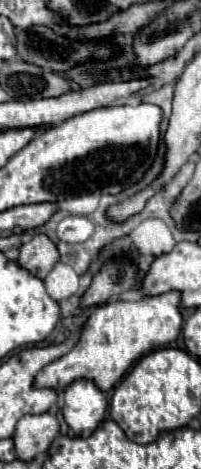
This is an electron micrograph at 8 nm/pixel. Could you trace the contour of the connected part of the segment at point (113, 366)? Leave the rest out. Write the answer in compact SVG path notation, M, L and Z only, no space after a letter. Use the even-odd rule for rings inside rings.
M169 291L139 301L103 303L89 313L87 323L81 327L77 345L67 355L45 365L37 373L35 385L41 389L55 389L57 393L61 393L73 381L89 379L101 391L109 391L139 357L149 353L153 347L175 341L181 331L181 323L183 317L179 309L179 291Z

